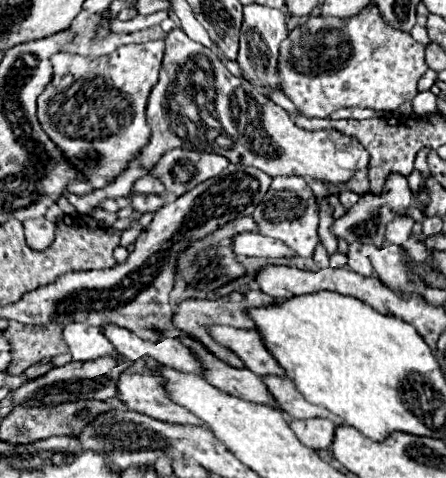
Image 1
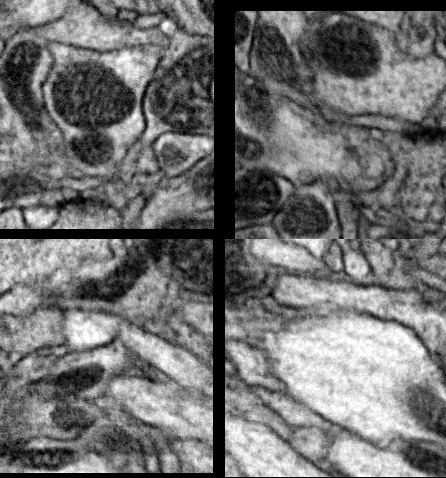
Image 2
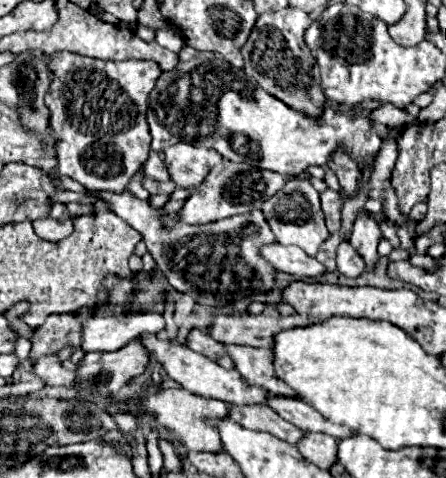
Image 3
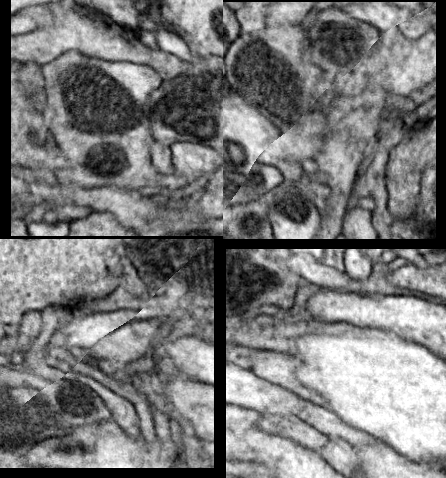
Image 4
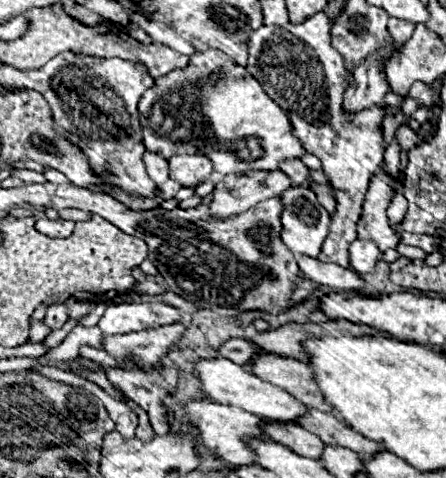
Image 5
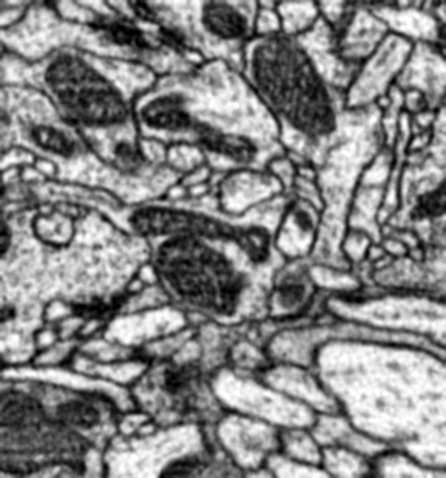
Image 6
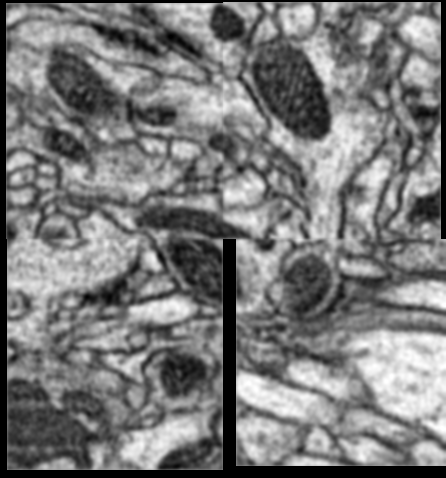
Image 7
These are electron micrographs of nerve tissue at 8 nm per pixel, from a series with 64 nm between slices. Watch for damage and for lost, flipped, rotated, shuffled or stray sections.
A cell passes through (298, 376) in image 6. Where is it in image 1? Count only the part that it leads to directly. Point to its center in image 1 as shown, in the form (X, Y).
(248, 346)

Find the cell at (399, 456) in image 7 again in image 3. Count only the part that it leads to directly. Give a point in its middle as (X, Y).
(321, 449)

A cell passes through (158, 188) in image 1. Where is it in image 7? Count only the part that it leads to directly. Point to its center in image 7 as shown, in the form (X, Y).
(158, 146)

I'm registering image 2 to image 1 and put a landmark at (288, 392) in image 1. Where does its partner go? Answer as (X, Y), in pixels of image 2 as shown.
(277, 400)

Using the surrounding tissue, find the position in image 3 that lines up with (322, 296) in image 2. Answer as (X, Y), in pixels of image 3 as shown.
(317, 295)

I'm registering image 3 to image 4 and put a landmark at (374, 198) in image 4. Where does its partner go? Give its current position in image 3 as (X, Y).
(383, 200)

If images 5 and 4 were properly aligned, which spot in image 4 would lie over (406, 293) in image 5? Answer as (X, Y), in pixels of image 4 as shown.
(401, 296)

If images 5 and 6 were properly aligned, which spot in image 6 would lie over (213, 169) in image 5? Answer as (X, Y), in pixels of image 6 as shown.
(210, 163)

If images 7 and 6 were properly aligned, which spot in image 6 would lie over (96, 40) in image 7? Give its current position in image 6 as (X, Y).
(91, 38)

